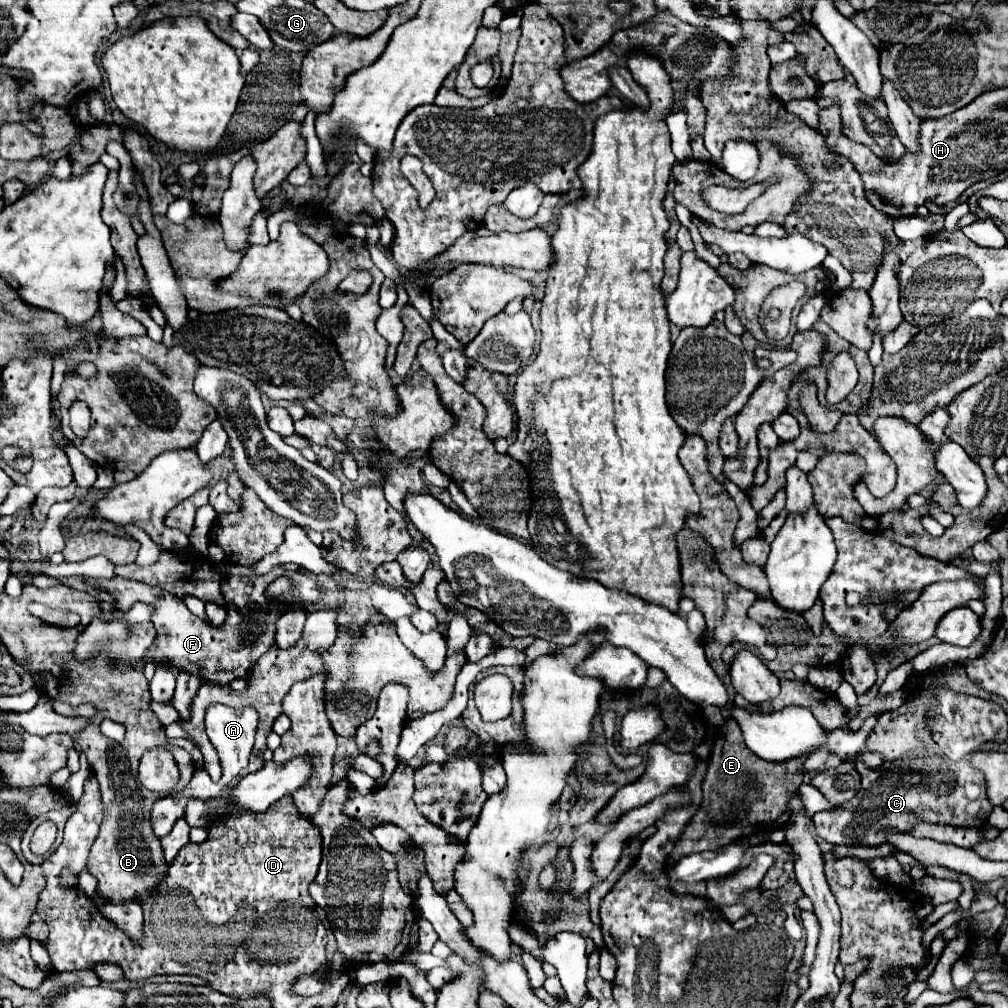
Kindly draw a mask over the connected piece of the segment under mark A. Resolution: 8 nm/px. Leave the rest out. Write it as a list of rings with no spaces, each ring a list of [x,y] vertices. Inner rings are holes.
[[[212,705],[206,711],[206,735],[212,741],[212,745],[218,751],[220,763],[222,763],[222,779],[218,781],[218,787],[222,791],[228,791],[228,787],[232,785],[232,781],[244,773],[244,769],[248,767],[248,759],[252,755],[252,747],[254,747],[254,733],[256,733],[256,725],[258,725],[258,715],[252,707],[244,707],[244,709],[232,709],[226,705]]]

